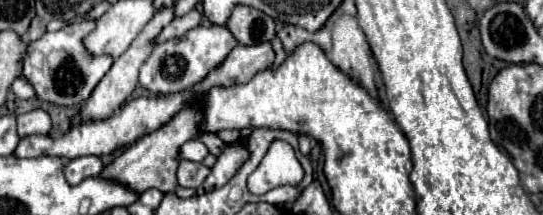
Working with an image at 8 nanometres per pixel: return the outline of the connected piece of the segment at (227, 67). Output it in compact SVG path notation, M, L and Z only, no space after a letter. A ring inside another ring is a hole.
M263 41L263 43L251 45L251 47L237 45L229 53L229 57L215 71L211 71L211 75L207 75L207 79L203 79L203 83L193 87L193 91L197 95L201 95L203 91L207 91L213 85L247 83L259 71L269 69L273 65L273 61L275 61L275 51L273 51L271 41Z

